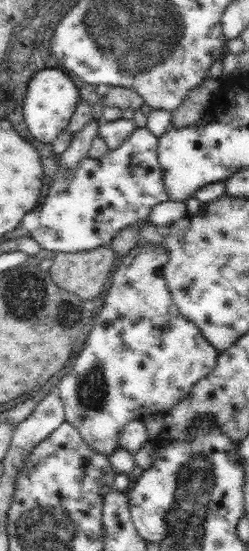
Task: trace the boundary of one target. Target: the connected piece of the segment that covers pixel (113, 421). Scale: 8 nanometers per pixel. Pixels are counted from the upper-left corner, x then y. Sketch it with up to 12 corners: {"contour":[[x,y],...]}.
{"contour":[[164,248],[112,276],[65,420],[108,456],[217,363],[173,303]]}

